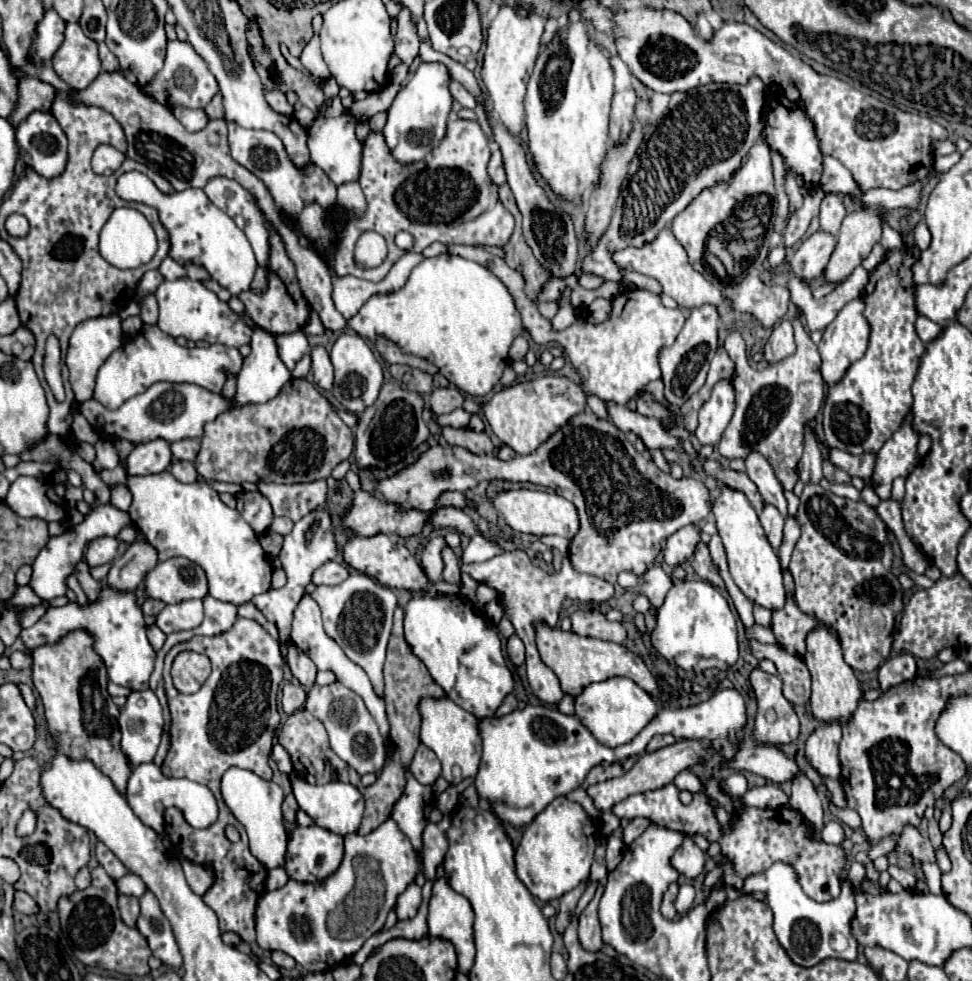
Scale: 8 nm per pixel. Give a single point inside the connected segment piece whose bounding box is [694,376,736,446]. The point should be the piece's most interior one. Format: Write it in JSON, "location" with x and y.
{"location":[714,416]}

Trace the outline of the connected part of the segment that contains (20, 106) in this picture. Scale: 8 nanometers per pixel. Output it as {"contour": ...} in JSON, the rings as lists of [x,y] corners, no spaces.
{"contour":[[[14,70],[14,76],[18,78],[18,102],[10,116],[14,126],[18,126],[30,112],[36,112],[36,110],[48,112],[52,106],[52,98],[54,98],[54,88],[26,74],[20,74],[20,72],[16,74],[16,72],[18,70]]]}

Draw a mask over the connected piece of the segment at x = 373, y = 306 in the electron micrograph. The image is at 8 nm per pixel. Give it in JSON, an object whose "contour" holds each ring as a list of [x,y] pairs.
{"contour":[[[440,254],[436,258],[426,258],[424,262],[420,262],[412,270],[402,290],[386,296],[372,296],[362,306],[362,310],[348,320],[348,328],[368,340],[378,334],[384,334],[386,338],[396,342],[404,352],[422,356],[436,364],[440,374],[444,374],[462,392],[472,396],[486,396],[500,382],[500,376],[508,366],[508,350],[514,338],[524,332],[522,316],[506,284],[488,268],[452,254]]]}

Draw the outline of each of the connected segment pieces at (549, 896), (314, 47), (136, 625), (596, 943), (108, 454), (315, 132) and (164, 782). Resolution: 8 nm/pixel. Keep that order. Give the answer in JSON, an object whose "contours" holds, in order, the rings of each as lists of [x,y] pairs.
{"contours":[[[[560,796],[526,826],[522,842],[516,848],[514,856],[516,876],[528,888],[528,892],[542,902],[562,898],[562,894],[570,892],[588,878],[596,848],[596,836],[598,828],[586,816],[582,806]]],[[[316,18],[314,30],[316,30],[316,36],[314,36],[314,40],[310,40],[310,42],[304,46],[304,52],[300,54],[300,62],[302,62],[302,66],[304,66],[310,74],[314,74],[314,76],[318,76],[318,78],[322,78],[322,80],[326,80],[326,78],[330,78],[330,70],[328,70],[328,66],[326,66],[326,62],[322,60],[322,54],[320,54],[320,40],[318,40],[320,24],[318,24],[318,18]]],[[[104,588],[100,592],[100,600],[88,606],[78,606],[78,604],[66,604],[66,606],[52,606],[46,610],[46,614],[32,626],[20,632],[20,638],[24,644],[32,650],[42,644],[52,644],[58,642],[66,632],[84,628],[94,636],[94,650],[102,656],[108,678],[118,684],[126,686],[130,690],[146,690],[150,674],[154,670],[154,658],[156,652],[152,650],[148,638],[146,638],[146,624],[142,618],[142,610],[136,604],[134,594],[118,592],[112,588]]],[[[598,886],[594,898],[590,900],[590,904],[584,908],[584,912],[580,914],[580,924],[578,924],[578,938],[580,938],[580,944],[588,950],[588,952],[598,952],[600,946],[604,944],[602,942],[602,936],[600,936],[600,922],[598,922],[598,902],[600,902],[600,896],[602,896],[602,886]]],[[[100,438],[96,442],[96,462],[94,462],[94,468],[96,472],[104,470],[104,468],[116,468],[120,458],[118,458],[118,452],[114,448],[114,442],[110,442],[108,438]]],[[[344,112],[340,116],[328,116],[328,118],[316,118],[314,124],[308,128],[308,148],[312,162],[326,172],[326,176],[336,184],[344,184],[350,180],[358,180],[360,174],[360,160],[362,160],[362,144],[358,144],[354,136],[358,120],[350,114]]],[[[154,762],[134,766],[134,770],[128,778],[128,788],[126,788],[124,798],[130,804],[130,808],[134,810],[134,814],[146,826],[154,828],[156,832],[162,832],[162,828],[164,828],[162,814],[170,806],[182,810],[186,822],[192,828],[208,828],[218,818],[218,806],[216,806],[216,800],[214,800],[214,794],[210,792],[210,788],[206,788],[204,784],[192,782],[192,780],[184,780],[184,778],[166,778]]]]}

